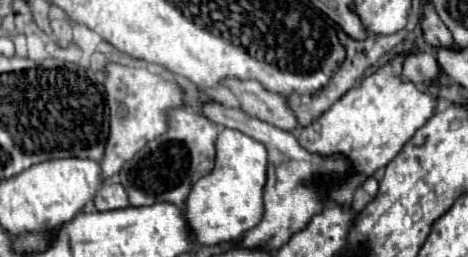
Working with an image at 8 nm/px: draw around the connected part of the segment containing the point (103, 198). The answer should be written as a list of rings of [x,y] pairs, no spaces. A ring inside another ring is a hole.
[[[110,184],[102,186],[94,198],[96,210],[122,210],[130,206],[126,198],[126,190],[122,190],[122,184]]]

